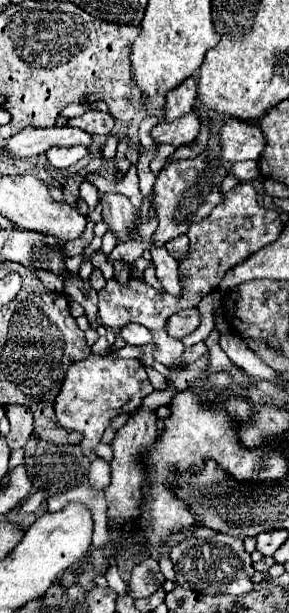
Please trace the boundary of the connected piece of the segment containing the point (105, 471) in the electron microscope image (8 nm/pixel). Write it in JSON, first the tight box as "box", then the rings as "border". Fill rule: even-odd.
{"box":[89,457,111,489],"border":[[[97,457],[89,469],[89,485],[93,489],[105,489],[111,483],[111,467],[103,457]]]}

